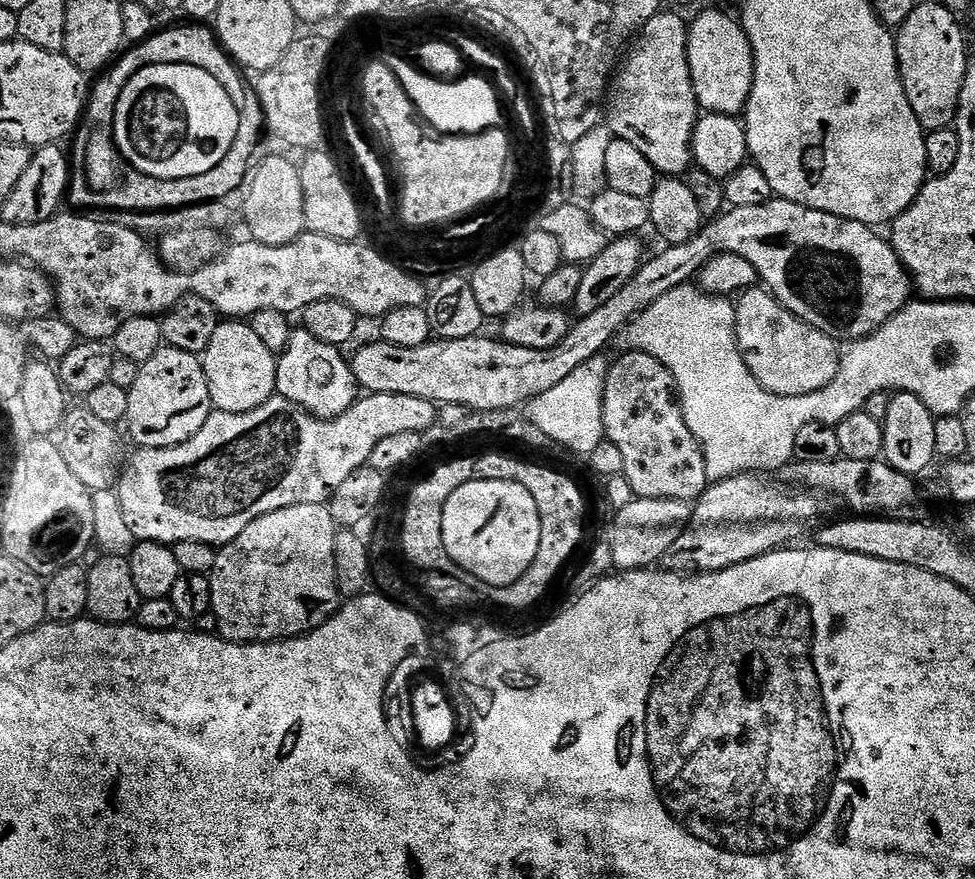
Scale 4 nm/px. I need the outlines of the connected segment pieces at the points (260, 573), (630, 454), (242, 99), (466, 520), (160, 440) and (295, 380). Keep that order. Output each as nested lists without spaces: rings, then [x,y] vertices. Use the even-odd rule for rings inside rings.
[[[303,504],[302,506],[290,506],[286,510],[278,510],[274,514],[266,514],[258,518],[258,522],[250,522],[238,538],[234,538],[217,551],[216,565],[211,570],[212,583],[212,607],[211,615],[216,615],[216,624],[219,635],[225,640],[232,640],[236,644],[251,644],[253,642],[271,642],[273,640],[290,640],[293,636],[307,636],[316,628],[320,628],[327,620],[342,607],[342,595],[336,584],[335,572],[335,540],[338,526],[330,514],[327,504]]]
[[[637,350],[626,353],[617,364],[611,365],[604,386],[604,435],[622,450],[623,475],[627,476],[639,499],[674,498],[696,502],[707,490],[710,481],[706,474],[704,449],[698,438],[694,438],[684,417],[684,409],[678,403],[676,379],[656,356]]]
[[[196,22],[186,24],[188,25],[185,28],[168,28],[165,32],[153,31],[148,39],[141,40],[135,46],[129,47],[132,49],[128,53],[125,51],[108,68],[103,73],[105,76],[93,88],[91,85],[90,95],[86,100],[86,120],[88,120],[89,125],[87,122],[81,123],[78,132],[88,136],[94,129],[103,129],[104,127],[100,120],[107,120],[111,125],[112,117],[116,115],[118,102],[122,98],[122,90],[126,86],[126,82],[130,82],[130,78],[134,78],[134,74],[138,74],[138,70],[149,68],[155,64],[197,66],[198,69],[206,70],[211,76],[218,78],[218,82],[226,90],[226,94],[230,94],[234,106],[240,111],[241,126],[238,130],[238,138],[229,154],[230,156],[236,156],[236,168],[240,168],[240,164],[244,164],[244,156],[248,156],[248,152],[252,152],[252,140],[262,140],[262,133],[266,128],[264,107],[260,104],[260,97],[257,96],[255,87],[251,83],[247,84],[244,81],[243,74],[245,75],[245,73],[237,67],[232,57],[224,51],[224,46],[220,43],[215,31],[211,27],[201,26]]]
[[[474,479],[450,494],[442,514],[442,540],[446,554],[458,566],[494,587],[516,584],[538,554],[542,518],[538,503],[518,482]]]
[[[161,347],[145,364],[139,365],[136,381],[128,388],[128,419],[126,432],[132,435],[132,440],[140,448],[169,448],[186,442],[213,414],[210,386],[206,382],[203,359],[195,352],[178,350],[177,348]]]
[[[311,330],[293,331],[292,338],[276,361],[276,390],[279,395],[305,408],[319,420],[332,420],[341,416],[361,399],[362,389],[356,381],[349,361],[339,347],[327,344]]]

